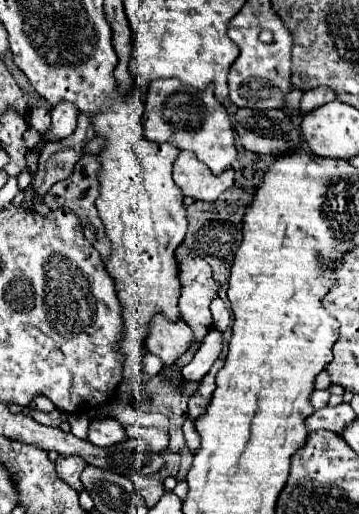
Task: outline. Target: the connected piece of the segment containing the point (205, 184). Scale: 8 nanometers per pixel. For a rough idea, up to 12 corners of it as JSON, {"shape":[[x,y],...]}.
{"shape":[[181,151],[173,181],[187,197],[215,201],[233,185],[233,169],[213,175]]}

